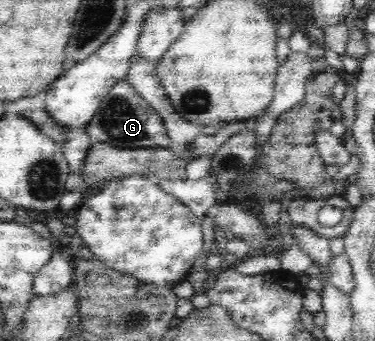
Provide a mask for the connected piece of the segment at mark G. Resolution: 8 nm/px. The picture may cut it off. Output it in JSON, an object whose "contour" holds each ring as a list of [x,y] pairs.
{"contour":[[[119,80],[112,91],[104,97],[94,117],[84,131],[90,134],[94,144],[107,143],[117,148],[134,149],[149,147],[169,147],[169,135],[164,120],[150,106],[127,80]]]}

